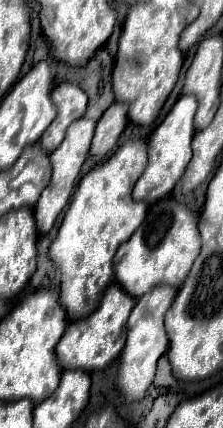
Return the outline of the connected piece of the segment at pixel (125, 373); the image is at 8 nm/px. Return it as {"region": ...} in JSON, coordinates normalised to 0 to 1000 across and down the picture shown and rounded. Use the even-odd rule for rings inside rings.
{"region":[[[713,666],[677,685],[614,699],[605,722],[587,727],[587,741],[570,750],[570,801],[561,801],[561,815],[543,820],[534,867],[525,867],[525,914],[578,942],[632,937],[650,928],[650,918],[677,904],[686,881],[695,881],[704,839],[758,811],[758,792],[749,792],[749,778],[740,778],[740,764],[731,764],[731,741],[749,731],[749,722],[767,717],[785,689],[794,689],[785,671]]]}

